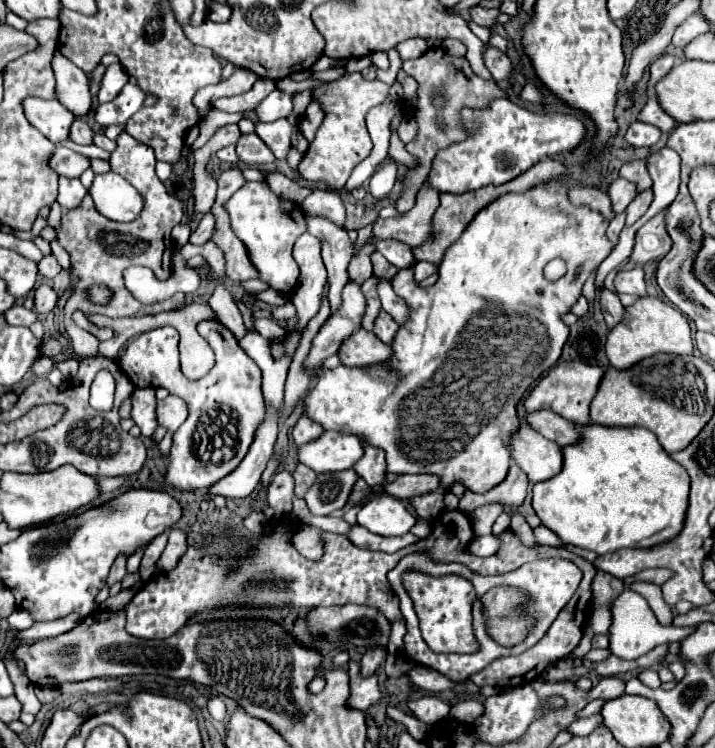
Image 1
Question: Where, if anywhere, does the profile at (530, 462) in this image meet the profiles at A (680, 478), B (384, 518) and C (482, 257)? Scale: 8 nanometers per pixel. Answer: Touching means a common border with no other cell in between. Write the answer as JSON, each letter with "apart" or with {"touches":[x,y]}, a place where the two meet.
{"A":{"touches":[558,473]},"B":"apart","C":{"touches":[510,442]}}

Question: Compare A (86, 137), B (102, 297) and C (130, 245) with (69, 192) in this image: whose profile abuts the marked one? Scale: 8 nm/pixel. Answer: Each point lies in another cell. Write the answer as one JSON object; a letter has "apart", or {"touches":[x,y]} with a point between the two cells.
{"A":"apart","B":"apart","C":{"touches":[77,206]}}

